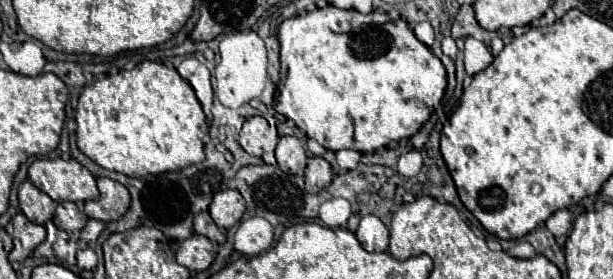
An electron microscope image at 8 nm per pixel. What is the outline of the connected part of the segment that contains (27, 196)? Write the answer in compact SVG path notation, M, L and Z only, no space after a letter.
M31 181L21 183L19 187L19 207L31 223L43 225L53 217L55 203L47 193L37 189Z

